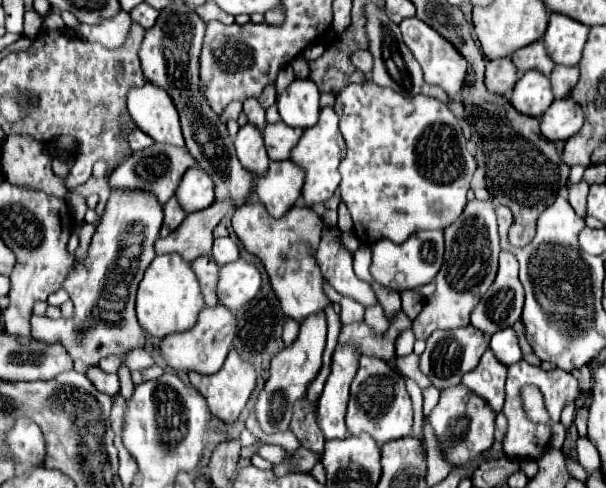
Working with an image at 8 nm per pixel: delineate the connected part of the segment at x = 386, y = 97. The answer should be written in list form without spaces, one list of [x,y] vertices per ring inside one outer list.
[[[365,81],[365,83],[353,83],[353,85],[347,85],[339,95],[337,95],[337,101],[335,101],[335,113],[339,115],[339,131],[343,133],[343,139],[347,143],[347,155],[345,159],[341,161],[339,165],[339,173],[341,173],[341,185],[339,185],[339,191],[341,191],[341,199],[345,201],[351,217],[353,217],[353,233],[355,237],[365,245],[371,245],[379,239],[389,239],[389,241],[395,241],[395,243],[403,243],[411,233],[415,231],[421,231],[421,229],[445,229],[447,225],[451,225],[455,219],[459,219],[459,215],[463,213],[465,209],[465,203],[467,203],[467,191],[469,191],[469,183],[471,183],[471,177],[475,173],[475,157],[469,155],[467,147],[465,147],[465,137],[463,137],[463,131],[461,131],[461,125],[457,121],[457,117],[453,115],[453,111],[441,103],[439,99],[433,99],[433,97],[427,97],[427,95],[415,95],[415,97],[403,97],[401,93],[389,89],[389,87],[379,87],[375,85],[373,81]]]

